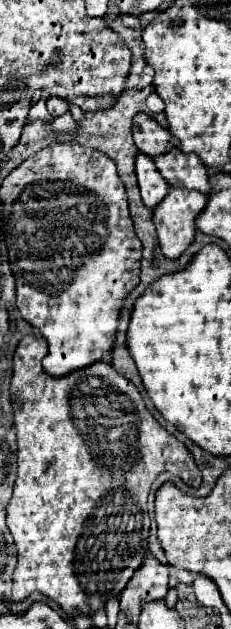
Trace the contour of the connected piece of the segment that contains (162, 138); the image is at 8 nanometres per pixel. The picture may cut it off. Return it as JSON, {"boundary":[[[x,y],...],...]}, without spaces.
{"boundary":[[[138,112],[134,116],[132,134],[134,134],[134,142],[136,142],[138,150],[148,156],[164,154],[166,150],[176,146],[176,140],[172,138],[172,134],[168,130],[164,130],[158,122],[154,122],[154,118],[150,118],[144,112]]]}

